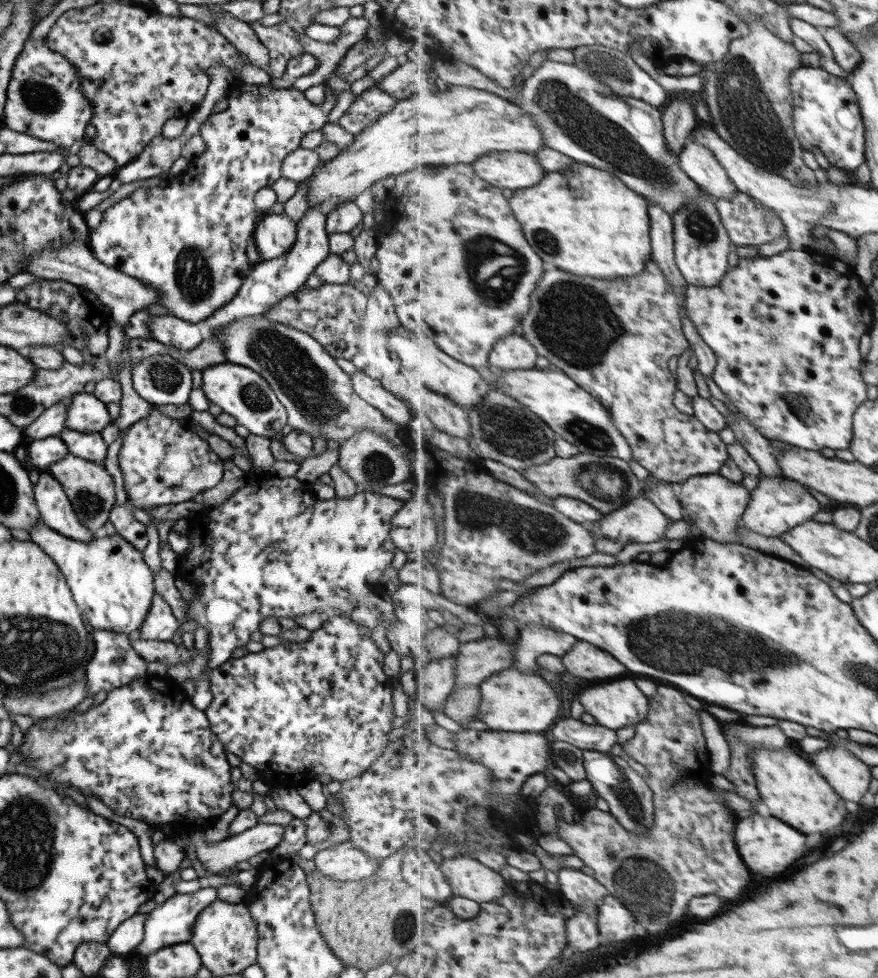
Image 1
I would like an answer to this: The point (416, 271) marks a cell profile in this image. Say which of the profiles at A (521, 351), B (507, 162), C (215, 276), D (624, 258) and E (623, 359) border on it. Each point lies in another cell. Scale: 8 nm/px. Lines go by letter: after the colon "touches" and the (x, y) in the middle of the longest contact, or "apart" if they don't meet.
A: touches (494, 345)
B: touches (484, 179)
C: apart
D: touches (524, 231)
E: touches (530, 301)

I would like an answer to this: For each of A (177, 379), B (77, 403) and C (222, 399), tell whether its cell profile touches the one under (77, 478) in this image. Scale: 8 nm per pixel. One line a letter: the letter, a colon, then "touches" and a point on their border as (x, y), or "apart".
A: apart
B: apart
C: apart

